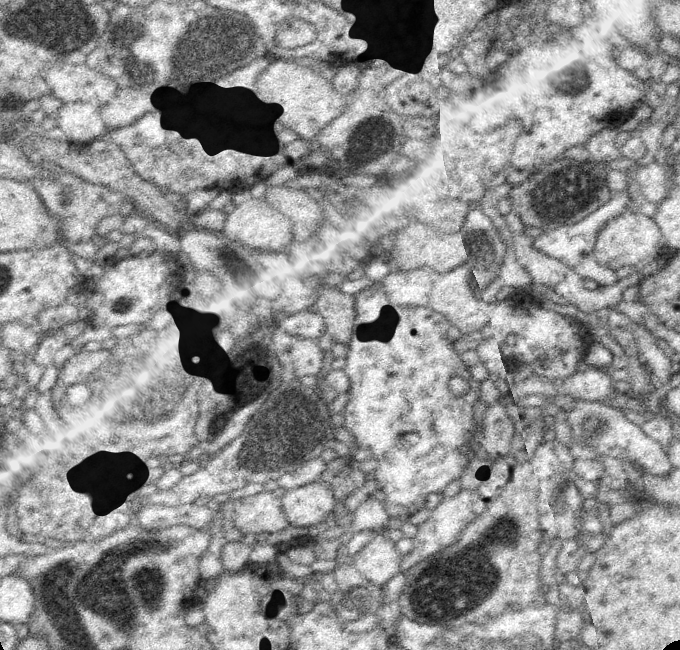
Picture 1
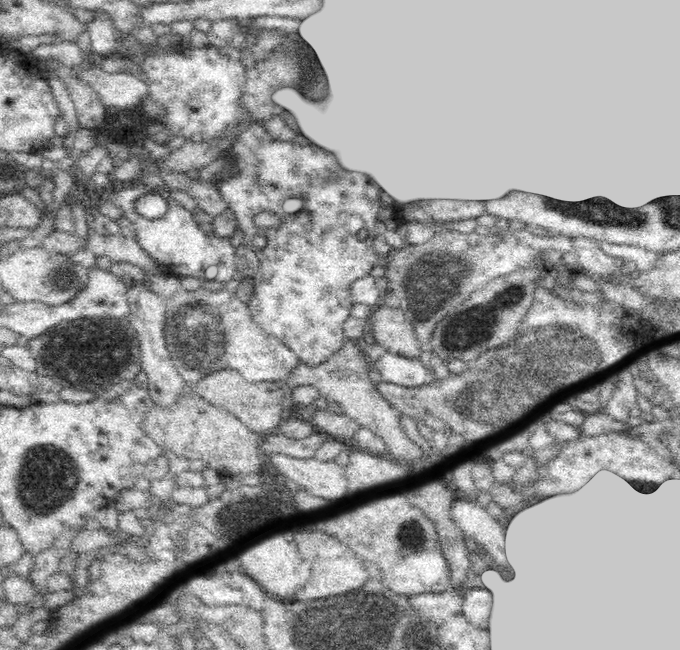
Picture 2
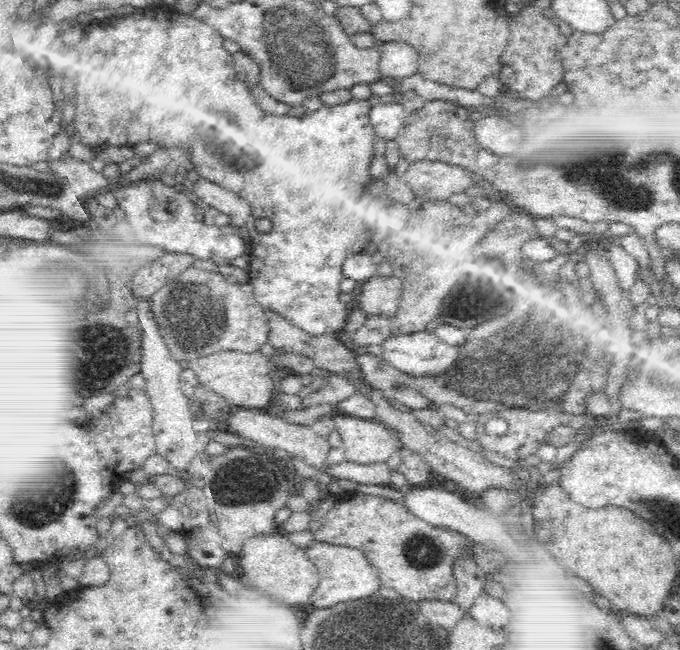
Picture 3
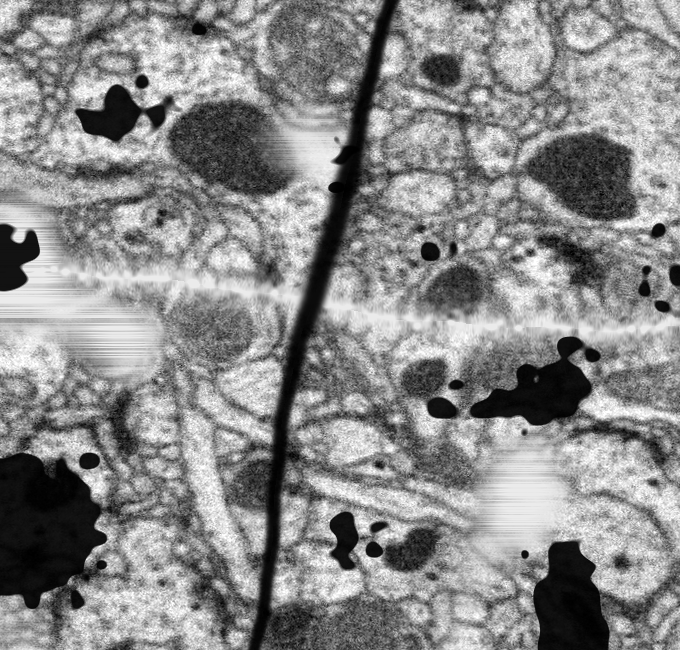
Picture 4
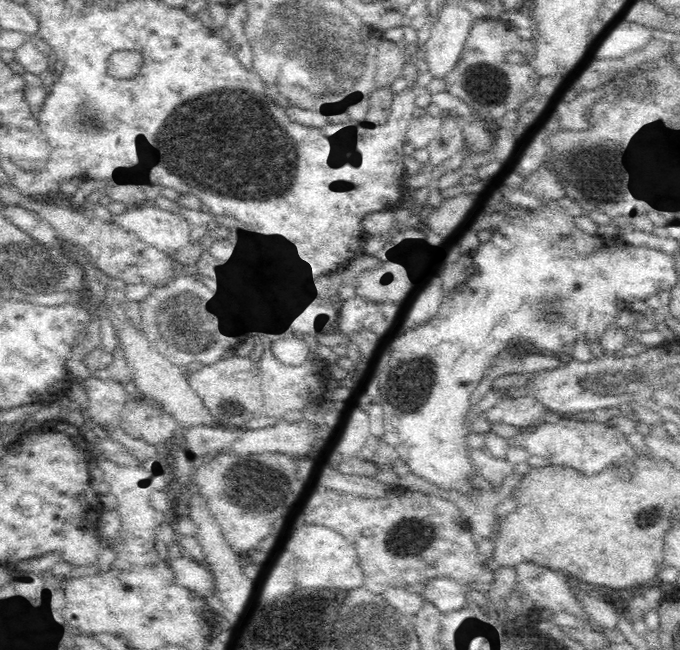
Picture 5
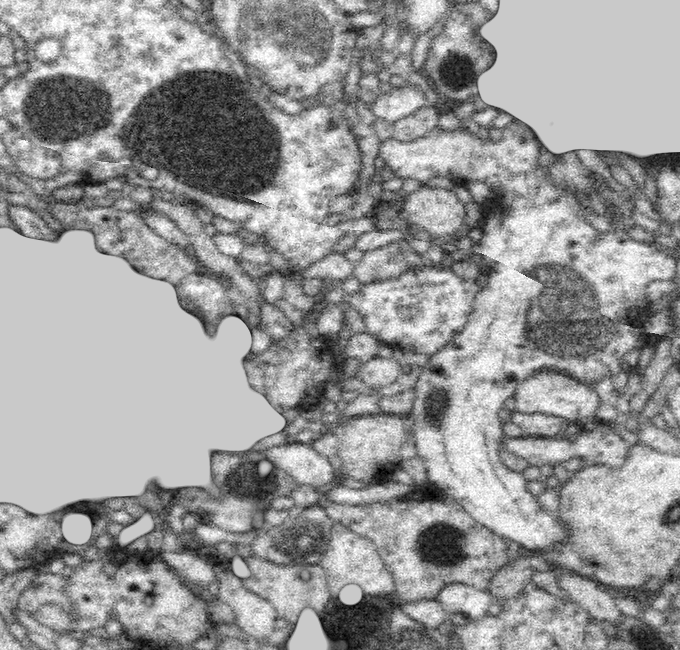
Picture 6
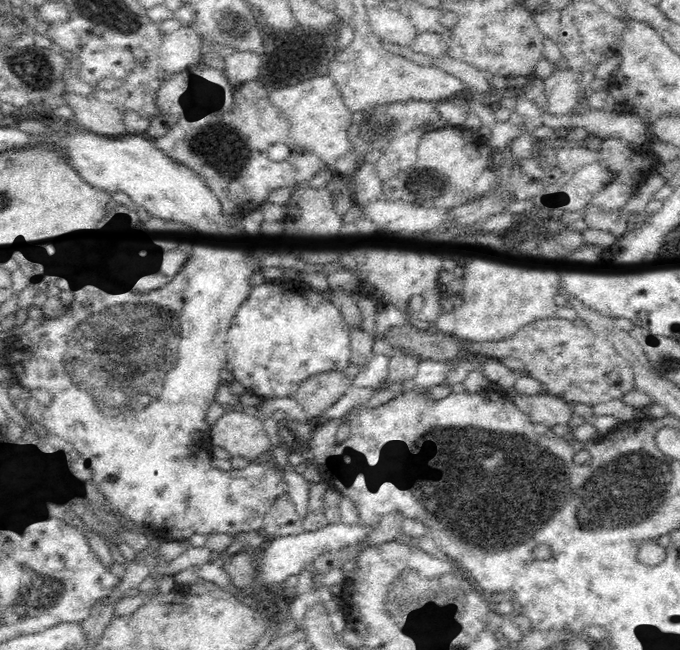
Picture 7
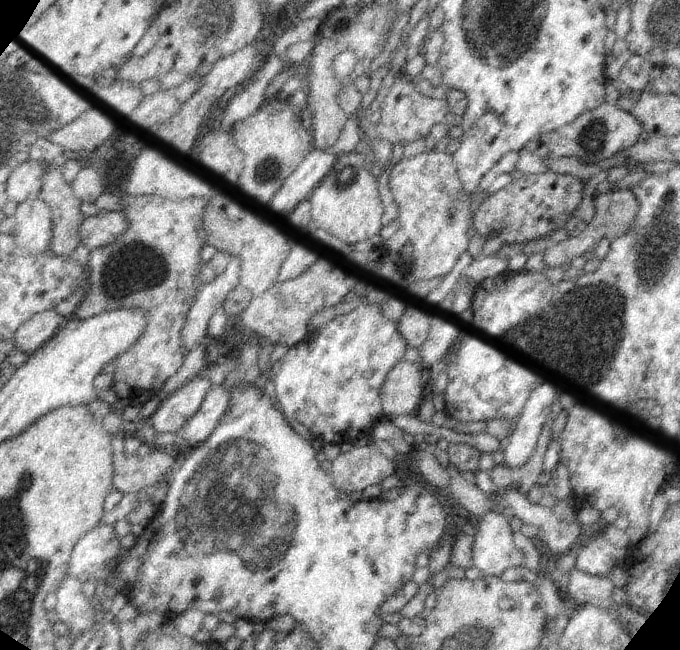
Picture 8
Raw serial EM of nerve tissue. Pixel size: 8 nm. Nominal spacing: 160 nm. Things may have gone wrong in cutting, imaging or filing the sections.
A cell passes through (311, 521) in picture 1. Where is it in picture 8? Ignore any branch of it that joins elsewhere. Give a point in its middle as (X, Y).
(354, 470)

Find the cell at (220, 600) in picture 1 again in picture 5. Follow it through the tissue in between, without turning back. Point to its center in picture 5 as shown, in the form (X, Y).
(563, 12)

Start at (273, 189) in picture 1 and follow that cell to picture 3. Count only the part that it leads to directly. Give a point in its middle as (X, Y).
(263, 428)

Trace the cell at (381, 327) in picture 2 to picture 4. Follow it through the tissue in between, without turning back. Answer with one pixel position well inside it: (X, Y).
(339, 284)

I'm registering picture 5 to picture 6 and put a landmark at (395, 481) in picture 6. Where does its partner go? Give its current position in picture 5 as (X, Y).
(364, 466)

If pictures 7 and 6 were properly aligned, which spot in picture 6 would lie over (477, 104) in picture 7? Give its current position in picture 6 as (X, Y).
(190, 547)

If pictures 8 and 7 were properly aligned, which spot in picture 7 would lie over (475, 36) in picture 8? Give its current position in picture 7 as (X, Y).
(663, 250)

